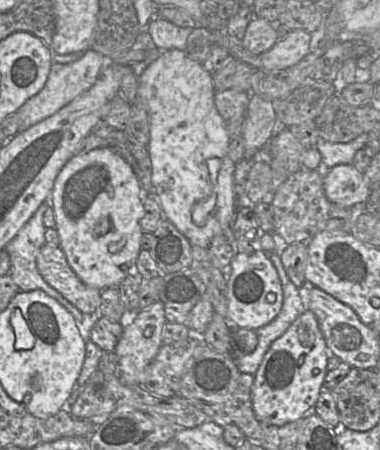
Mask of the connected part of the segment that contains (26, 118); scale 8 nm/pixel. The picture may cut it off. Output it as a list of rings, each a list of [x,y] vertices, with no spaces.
[[[92,48],[87,49],[84,55],[74,62],[66,64],[53,62],[44,87],[37,94],[29,98],[18,110],[20,121],[19,132],[52,116],[80,94],[90,89],[95,83],[102,66],[110,63],[112,62],[109,57],[101,55]]]

